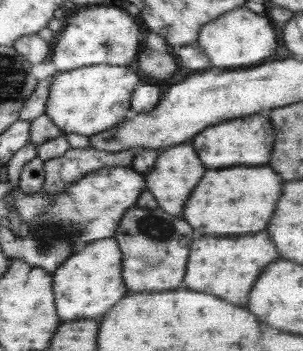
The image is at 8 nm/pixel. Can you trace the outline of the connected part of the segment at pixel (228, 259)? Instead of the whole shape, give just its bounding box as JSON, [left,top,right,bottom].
[182,231,277,305]

